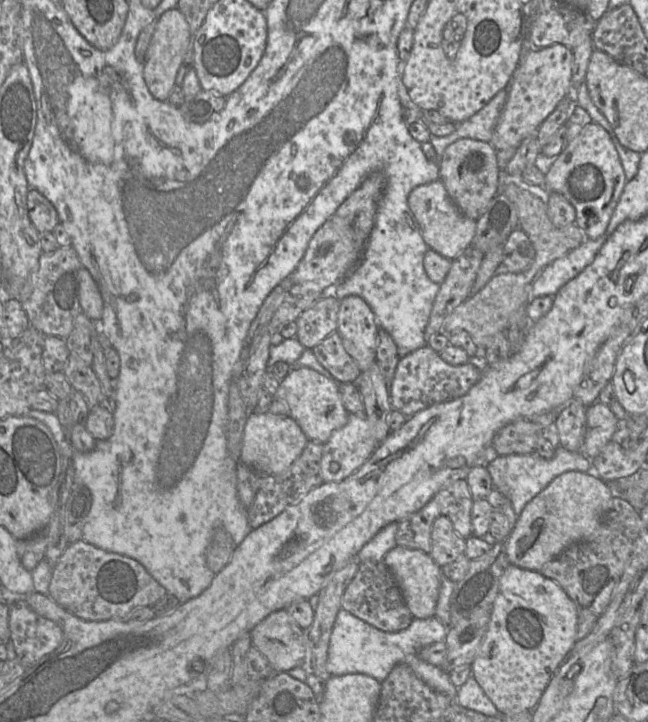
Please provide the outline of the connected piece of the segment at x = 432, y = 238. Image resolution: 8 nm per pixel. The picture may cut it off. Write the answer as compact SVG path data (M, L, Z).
M440 179L414 188L409 193L408 205L429 249L453 260L472 244L476 221L465 216L455 206Z

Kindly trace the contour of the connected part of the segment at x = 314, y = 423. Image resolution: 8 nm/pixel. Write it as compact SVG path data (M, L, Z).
M308 367L290 368L273 398L285 401L289 416L297 422L307 439L321 444L325 444L334 431L347 423L350 414L343 406L338 383Z

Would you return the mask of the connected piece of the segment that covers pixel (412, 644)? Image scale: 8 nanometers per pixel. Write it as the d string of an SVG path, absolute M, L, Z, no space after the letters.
M341 608L329 640L327 671L331 676L365 674L382 683L396 665L405 664L430 688L456 702L458 688L451 683L449 673L418 657L424 647L444 642L447 631L448 627L434 616L427 619L414 618L406 629L399 632L383 632Z

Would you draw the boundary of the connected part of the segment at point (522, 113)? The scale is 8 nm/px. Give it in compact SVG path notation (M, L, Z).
M553 44L551 46L540 48L540 49L531 49L527 52L527 54L524 57L522 57L522 59L521 59L521 51L520 51L520 63L519 63L518 67L516 68L516 70L512 76L512 79L510 81L510 84L508 86L508 96L507 96L505 105L502 109L502 112L500 114L500 117L498 119L498 122L495 126L492 139L490 141L490 143L492 144L492 146L495 149L498 166L501 171L505 171L505 168L506 168L508 162L514 156L516 150L518 149L518 147L520 146L522 141L528 137L536 136L537 129L539 128L541 123L554 111L554 109L559 104L560 101L565 99L567 96L570 96L571 81L572 81L572 64L573 64L572 50L562 44Z

